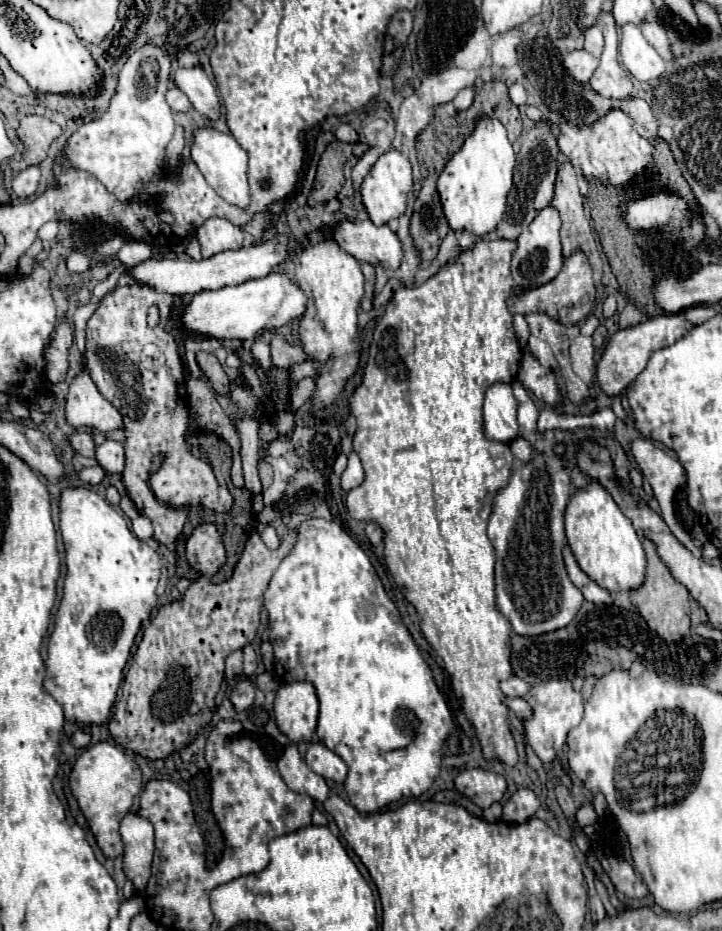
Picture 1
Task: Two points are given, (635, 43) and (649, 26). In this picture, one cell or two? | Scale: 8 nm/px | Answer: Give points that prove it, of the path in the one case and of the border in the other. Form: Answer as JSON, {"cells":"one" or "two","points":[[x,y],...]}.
{"cells":"two","points":[[639,25],[640,31],[666,63]]}

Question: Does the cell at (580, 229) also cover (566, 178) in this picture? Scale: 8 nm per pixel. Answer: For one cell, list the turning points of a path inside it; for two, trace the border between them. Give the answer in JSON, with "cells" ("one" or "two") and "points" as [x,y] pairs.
{"cells":"one","points":[[573,204]]}

